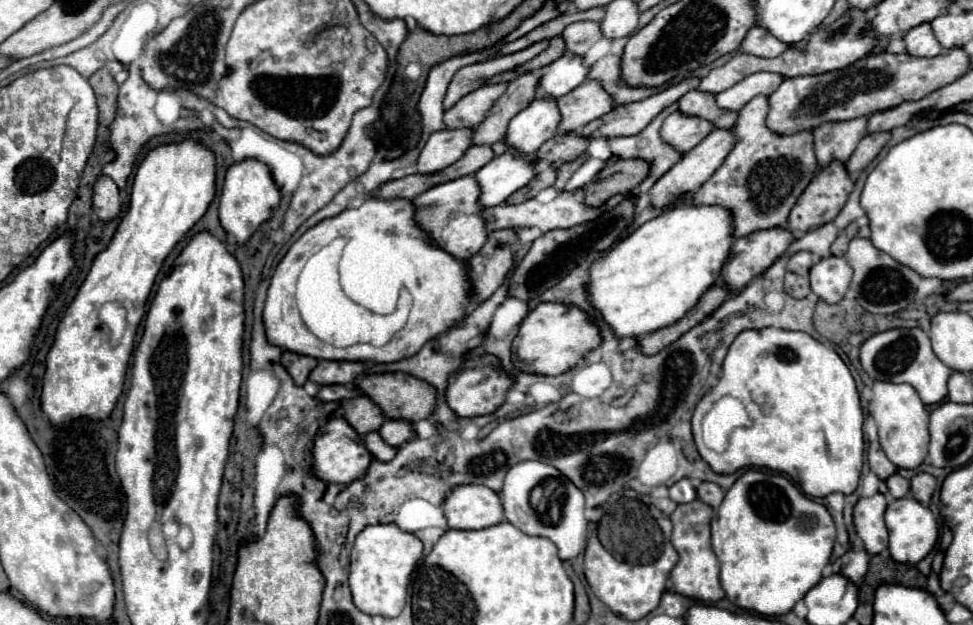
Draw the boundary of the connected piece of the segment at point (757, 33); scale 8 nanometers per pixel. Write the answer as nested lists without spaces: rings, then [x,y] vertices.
[[[752,27],[748,31],[748,35],[744,37],[738,51],[746,53],[746,55],[756,55],[756,57],[762,57],[762,59],[772,59],[772,57],[778,57],[780,53],[784,53],[788,47],[790,45],[778,41],[768,31],[764,31],[760,27]]]

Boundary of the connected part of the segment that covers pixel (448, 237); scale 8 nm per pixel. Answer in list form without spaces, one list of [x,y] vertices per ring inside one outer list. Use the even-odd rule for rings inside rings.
[[[472,175],[436,185],[412,201],[416,207],[414,221],[422,231],[428,233],[428,237],[440,249],[450,253],[454,259],[466,261],[474,253],[480,251],[480,247],[484,245],[484,241],[488,237],[488,231],[486,231],[484,221],[480,217],[482,207],[478,205],[478,195],[480,195],[480,189],[478,189],[478,183]]]

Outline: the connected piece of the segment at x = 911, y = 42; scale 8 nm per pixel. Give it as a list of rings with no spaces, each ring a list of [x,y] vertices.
[[[922,23],[910,29],[908,35],[904,37],[904,43],[906,43],[906,51],[914,57],[936,57],[942,53],[942,47],[936,41],[930,23]]]

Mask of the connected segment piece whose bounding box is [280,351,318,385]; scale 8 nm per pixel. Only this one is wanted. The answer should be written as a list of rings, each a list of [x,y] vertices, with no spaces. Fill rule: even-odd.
[[[284,351],[280,357],[280,363],[286,367],[286,371],[290,373],[290,377],[294,379],[296,385],[304,385],[308,379],[308,373],[316,367],[318,361],[312,357],[304,357],[304,355]]]

